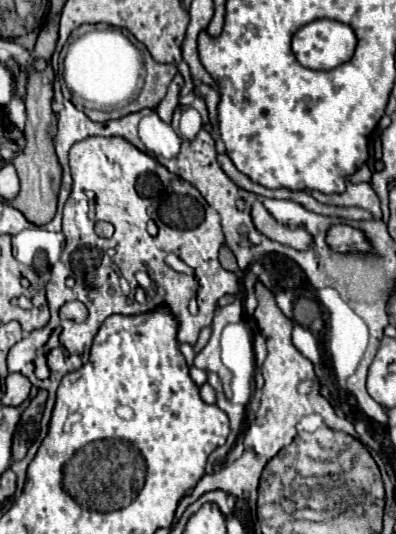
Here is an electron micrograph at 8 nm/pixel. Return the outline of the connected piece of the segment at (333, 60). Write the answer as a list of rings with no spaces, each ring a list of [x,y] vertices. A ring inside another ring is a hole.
[[[314,20],[292,38],[296,60],[312,70],[332,70],[348,62],[356,50],[356,34],[336,20]]]

